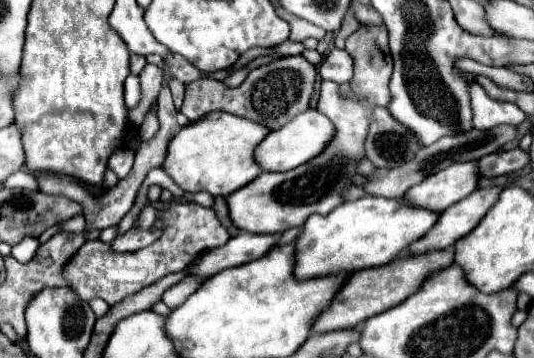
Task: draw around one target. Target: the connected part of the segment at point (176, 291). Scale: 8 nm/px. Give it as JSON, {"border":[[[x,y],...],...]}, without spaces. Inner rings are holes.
{"border":[[[186,276],[180,284],[176,284],[176,286],[172,286],[170,290],[164,292],[162,302],[166,302],[166,306],[170,306],[170,308],[178,308],[180,304],[184,304],[184,300],[186,300],[192,292],[196,292],[196,290],[200,288],[200,284],[202,284],[204,280],[206,280],[206,278]]]}

